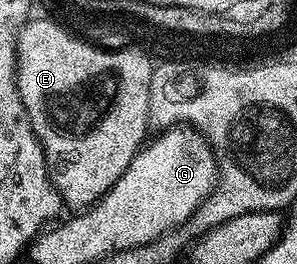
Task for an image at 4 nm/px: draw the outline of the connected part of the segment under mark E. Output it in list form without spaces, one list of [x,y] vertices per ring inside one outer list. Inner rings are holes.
[[[43,17],[32,18],[23,24],[17,35],[17,82],[19,84],[19,96],[25,105],[25,113],[29,113],[29,121],[33,125],[33,133],[37,133],[41,149],[47,158],[47,172],[51,174],[53,185],[57,193],[61,193],[64,204],[71,209],[86,209],[98,203],[100,197],[112,187],[129,169],[133,157],[139,148],[144,146],[148,138],[151,114],[149,113],[149,85],[151,84],[151,73],[153,70],[153,59],[146,51],[102,51],[83,39],[72,35],[70,30],[58,31],[56,27],[48,26]]]

